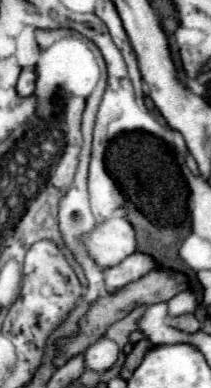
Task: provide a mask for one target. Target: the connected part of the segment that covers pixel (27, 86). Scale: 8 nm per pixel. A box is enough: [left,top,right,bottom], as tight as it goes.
[18,68,36,96]

